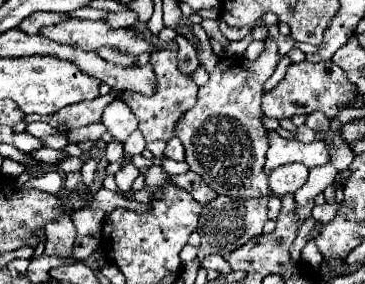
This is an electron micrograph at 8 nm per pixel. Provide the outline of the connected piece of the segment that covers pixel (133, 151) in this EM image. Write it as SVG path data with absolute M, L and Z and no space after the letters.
M134 131L134 135L124 143L124 157L134 157L134 155L140 155L146 147L146 141L142 139L142 133L140 131Z

